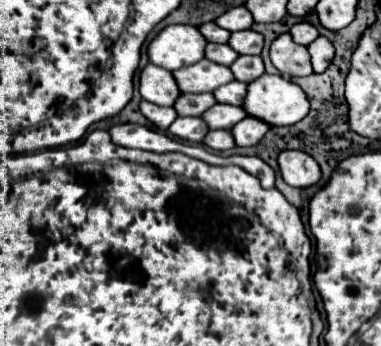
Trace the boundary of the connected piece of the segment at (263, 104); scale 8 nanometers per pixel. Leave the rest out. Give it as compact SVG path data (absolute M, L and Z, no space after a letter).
M263 74L249 84L243 110L269 126L293 126L307 116L309 100L291 80Z

